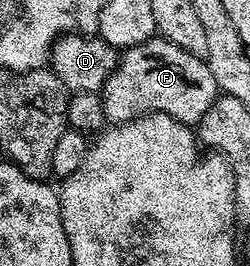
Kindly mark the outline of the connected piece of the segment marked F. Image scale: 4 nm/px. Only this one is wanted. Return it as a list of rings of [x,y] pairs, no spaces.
[[[159,35],[146,43],[123,50],[116,69],[106,79],[102,90],[104,116],[109,122],[133,121],[148,113],[165,113],[184,125],[199,126],[202,115],[210,111],[218,90],[210,75],[207,60],[184,51]]]

